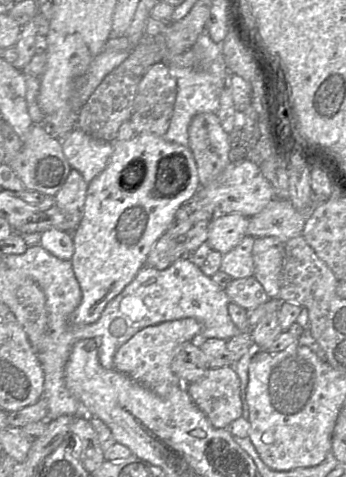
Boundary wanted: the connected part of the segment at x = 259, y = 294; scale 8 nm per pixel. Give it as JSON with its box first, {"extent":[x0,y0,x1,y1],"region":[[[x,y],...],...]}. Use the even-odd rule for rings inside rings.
{"extent":[224,276,269,310],"region":[[[254,276],[232,279],[224,290],[230,302],[246,310],[254,309],[269,299],[263,286]]]}

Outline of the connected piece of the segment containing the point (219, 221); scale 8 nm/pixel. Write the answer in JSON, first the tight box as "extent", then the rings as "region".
{"extent":[207,214,249,254],"region":[[[237,214],[216,215],[208,225],[207,242],[212,250],[226,254],[247,235],[249,218]]]}

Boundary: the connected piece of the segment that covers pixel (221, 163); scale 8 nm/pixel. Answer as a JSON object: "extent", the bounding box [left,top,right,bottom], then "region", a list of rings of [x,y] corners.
{"extent":[188,113,230,187],"region":[[[200,113],[193,117],[188,128],[189,145],[192,151],[200,182],[200,187],[210,184],[230,163],[228,133],[222,128],[214,113]]]}

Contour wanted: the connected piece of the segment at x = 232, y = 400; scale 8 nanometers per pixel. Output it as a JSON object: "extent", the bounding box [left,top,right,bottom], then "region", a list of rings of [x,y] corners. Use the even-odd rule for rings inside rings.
{"extent":[186,366,242,428],"region":[[[233,366],[209,369],[201,379],[189,383],[186,390],[194,404],[216,428],[228,428],[233,421],[242,417],[240,380]]]}

